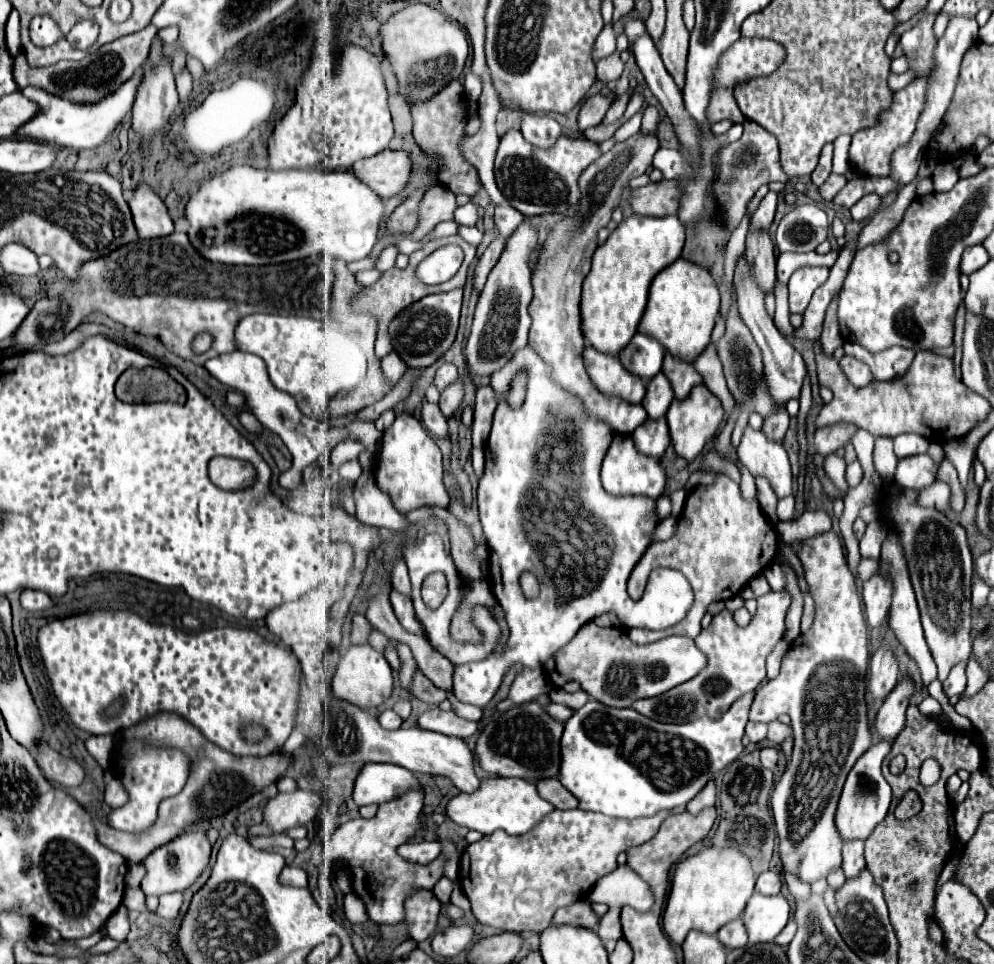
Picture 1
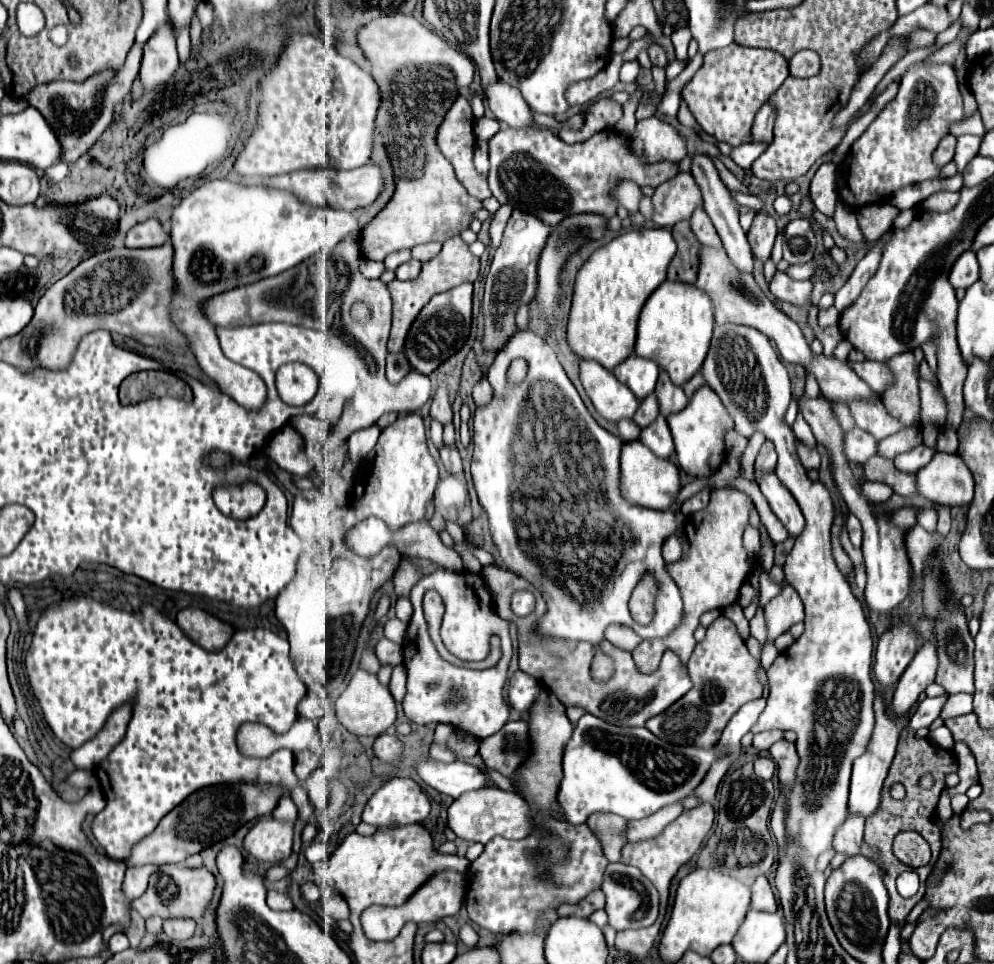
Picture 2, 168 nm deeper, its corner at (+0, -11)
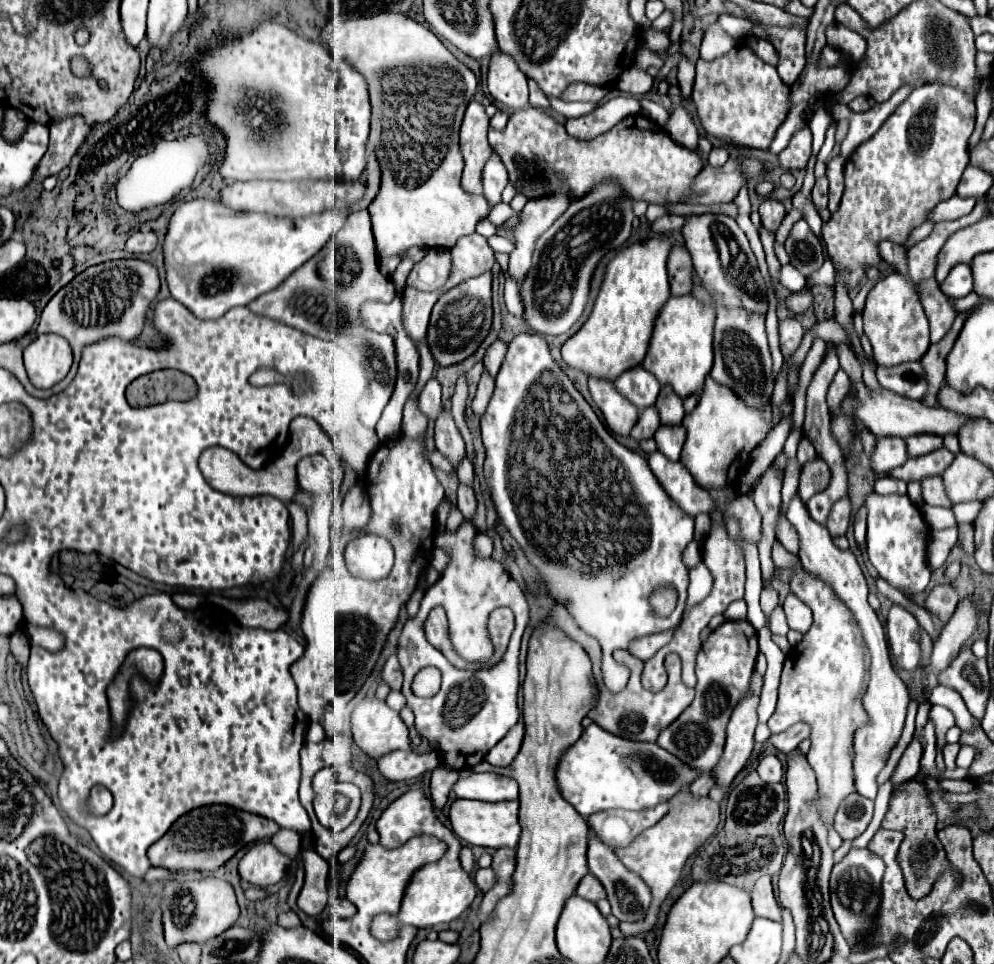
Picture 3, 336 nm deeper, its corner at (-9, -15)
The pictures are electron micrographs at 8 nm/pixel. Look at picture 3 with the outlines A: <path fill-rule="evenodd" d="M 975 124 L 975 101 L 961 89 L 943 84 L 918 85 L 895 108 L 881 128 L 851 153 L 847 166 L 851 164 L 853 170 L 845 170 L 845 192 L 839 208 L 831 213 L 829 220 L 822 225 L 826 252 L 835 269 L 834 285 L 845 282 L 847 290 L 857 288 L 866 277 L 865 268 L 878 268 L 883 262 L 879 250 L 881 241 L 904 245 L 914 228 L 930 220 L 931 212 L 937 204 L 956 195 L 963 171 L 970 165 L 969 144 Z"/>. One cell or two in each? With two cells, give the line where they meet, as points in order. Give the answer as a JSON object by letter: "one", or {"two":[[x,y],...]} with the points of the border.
{"A":"one"}

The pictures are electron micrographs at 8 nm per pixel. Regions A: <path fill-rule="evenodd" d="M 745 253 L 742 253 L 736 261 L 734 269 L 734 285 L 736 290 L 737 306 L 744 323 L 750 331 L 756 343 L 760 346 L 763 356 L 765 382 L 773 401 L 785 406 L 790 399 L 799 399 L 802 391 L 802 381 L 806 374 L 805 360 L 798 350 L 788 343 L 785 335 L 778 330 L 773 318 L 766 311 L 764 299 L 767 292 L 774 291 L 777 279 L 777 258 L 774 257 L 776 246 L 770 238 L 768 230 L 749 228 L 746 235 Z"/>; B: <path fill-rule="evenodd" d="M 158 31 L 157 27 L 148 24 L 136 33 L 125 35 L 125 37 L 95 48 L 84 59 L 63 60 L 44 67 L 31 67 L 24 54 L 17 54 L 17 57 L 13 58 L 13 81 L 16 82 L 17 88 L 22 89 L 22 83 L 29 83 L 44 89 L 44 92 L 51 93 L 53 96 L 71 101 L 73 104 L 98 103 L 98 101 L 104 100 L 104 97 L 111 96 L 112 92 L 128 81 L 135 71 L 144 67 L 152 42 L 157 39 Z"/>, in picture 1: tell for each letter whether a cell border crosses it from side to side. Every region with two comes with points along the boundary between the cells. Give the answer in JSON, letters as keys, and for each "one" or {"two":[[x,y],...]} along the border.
{"A":{"two":[[745,253],[744,256],[752,271],[752,275],[758,286],[765,293]]},"B":"one"}

